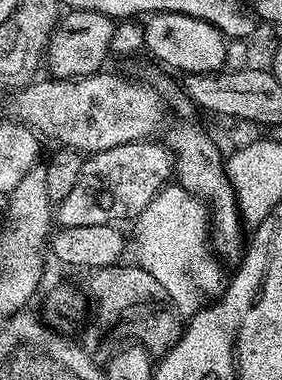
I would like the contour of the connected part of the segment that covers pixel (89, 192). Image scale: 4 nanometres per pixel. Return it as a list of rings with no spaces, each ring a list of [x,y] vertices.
[[[157,140],[131,142],[88,155],[83,161],[76,186],[56,207],[55,218],[58,225],[65,227],[108,226],[120,223],[121,220],[130,221],[137,218],[148,206],[149,200],[172,179],[175,159],[170,147],[164,143],[163,145],[157,143]]]

